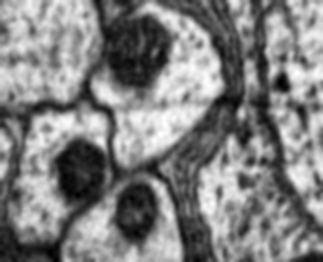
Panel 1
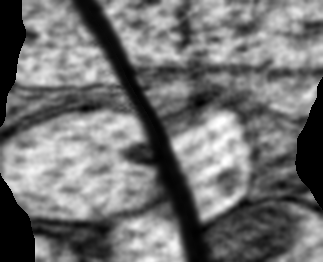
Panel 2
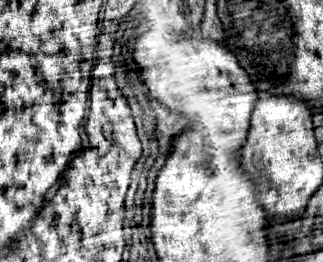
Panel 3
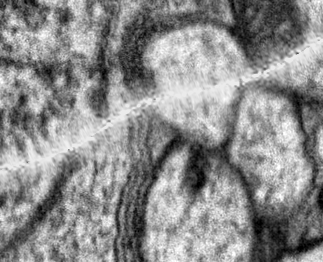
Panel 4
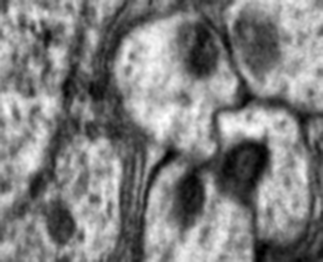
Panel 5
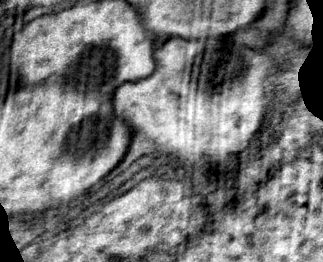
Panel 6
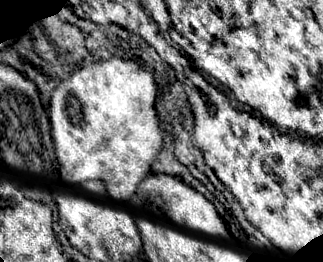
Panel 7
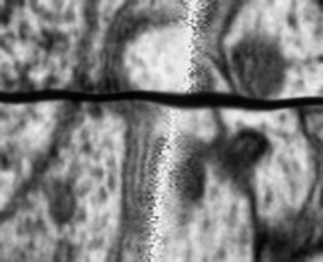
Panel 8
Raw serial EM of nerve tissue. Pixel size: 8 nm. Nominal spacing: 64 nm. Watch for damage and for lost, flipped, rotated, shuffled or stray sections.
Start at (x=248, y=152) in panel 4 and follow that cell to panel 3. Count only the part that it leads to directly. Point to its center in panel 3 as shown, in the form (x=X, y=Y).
(x=279, y=153)

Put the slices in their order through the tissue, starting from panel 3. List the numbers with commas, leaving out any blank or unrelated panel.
3, 4, 2, 7, 8, 5, 6, 1

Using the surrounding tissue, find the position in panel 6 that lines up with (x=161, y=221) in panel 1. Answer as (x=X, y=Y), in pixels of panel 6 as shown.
(x=85, y=171)

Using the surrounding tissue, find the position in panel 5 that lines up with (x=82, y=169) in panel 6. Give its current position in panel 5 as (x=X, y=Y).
(x=160, y=218)

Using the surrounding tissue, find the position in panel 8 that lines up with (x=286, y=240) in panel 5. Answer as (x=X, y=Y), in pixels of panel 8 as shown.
(x=285, y=235)

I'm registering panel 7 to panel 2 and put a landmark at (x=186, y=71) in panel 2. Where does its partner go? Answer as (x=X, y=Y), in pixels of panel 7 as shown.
(x=190, y=70)

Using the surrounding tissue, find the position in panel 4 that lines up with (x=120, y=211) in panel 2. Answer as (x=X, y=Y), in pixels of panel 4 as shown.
(x=245, y=210)

